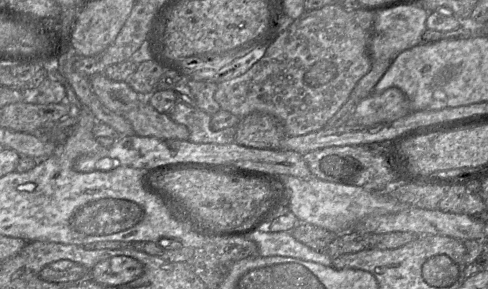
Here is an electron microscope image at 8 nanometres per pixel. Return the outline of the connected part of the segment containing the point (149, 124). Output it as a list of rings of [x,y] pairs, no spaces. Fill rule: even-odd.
[[[141,99],[124,117],[135,135],[163,140],[189,140],[187,127],[174,122],[167,113],[155,110],[147,99]]]

